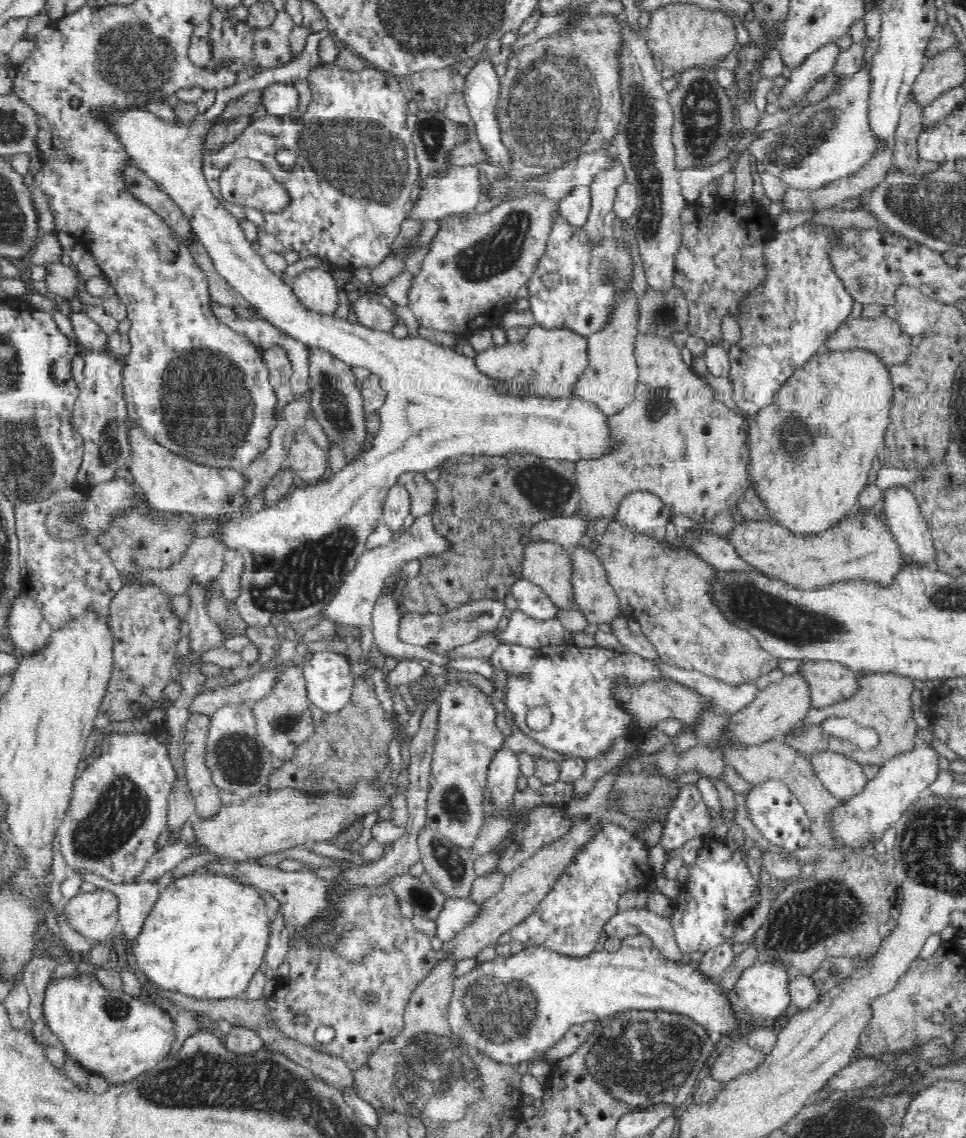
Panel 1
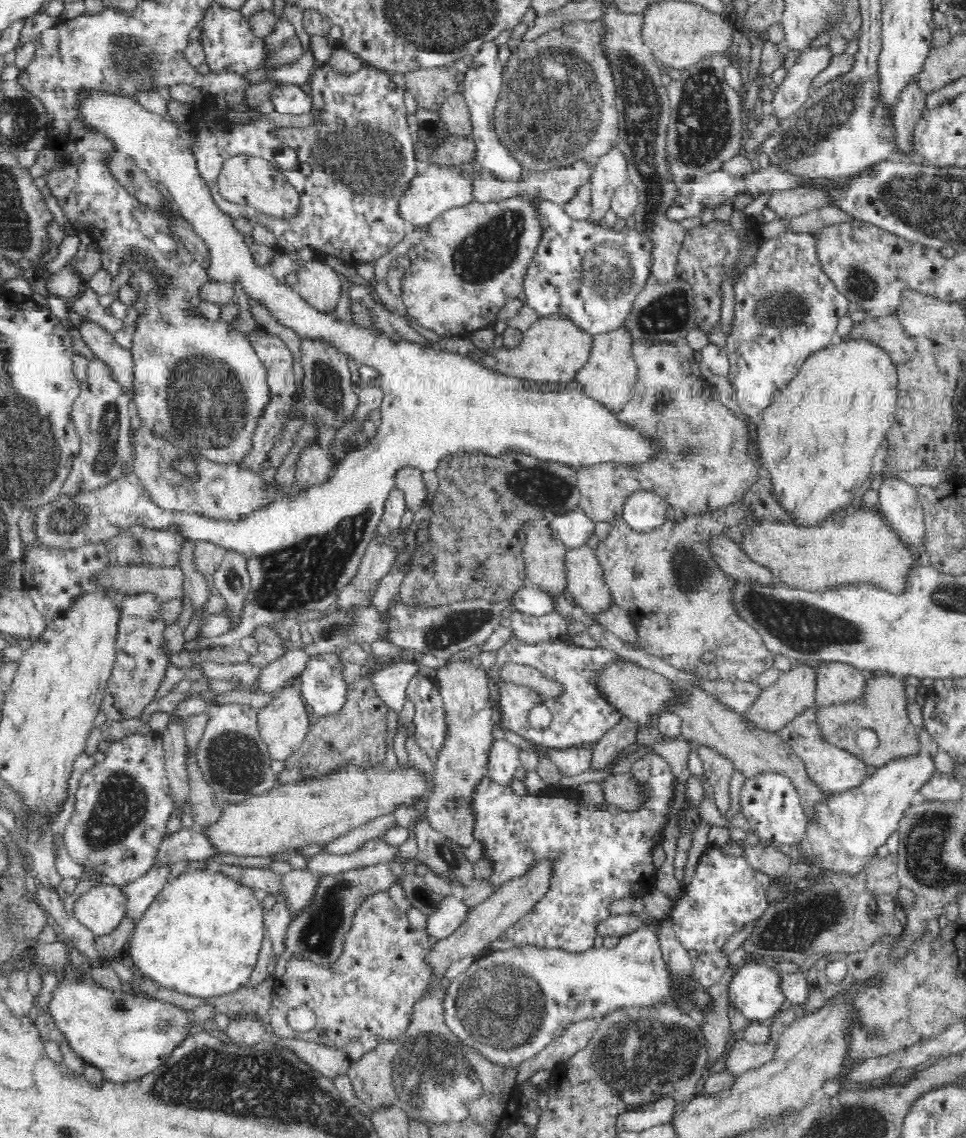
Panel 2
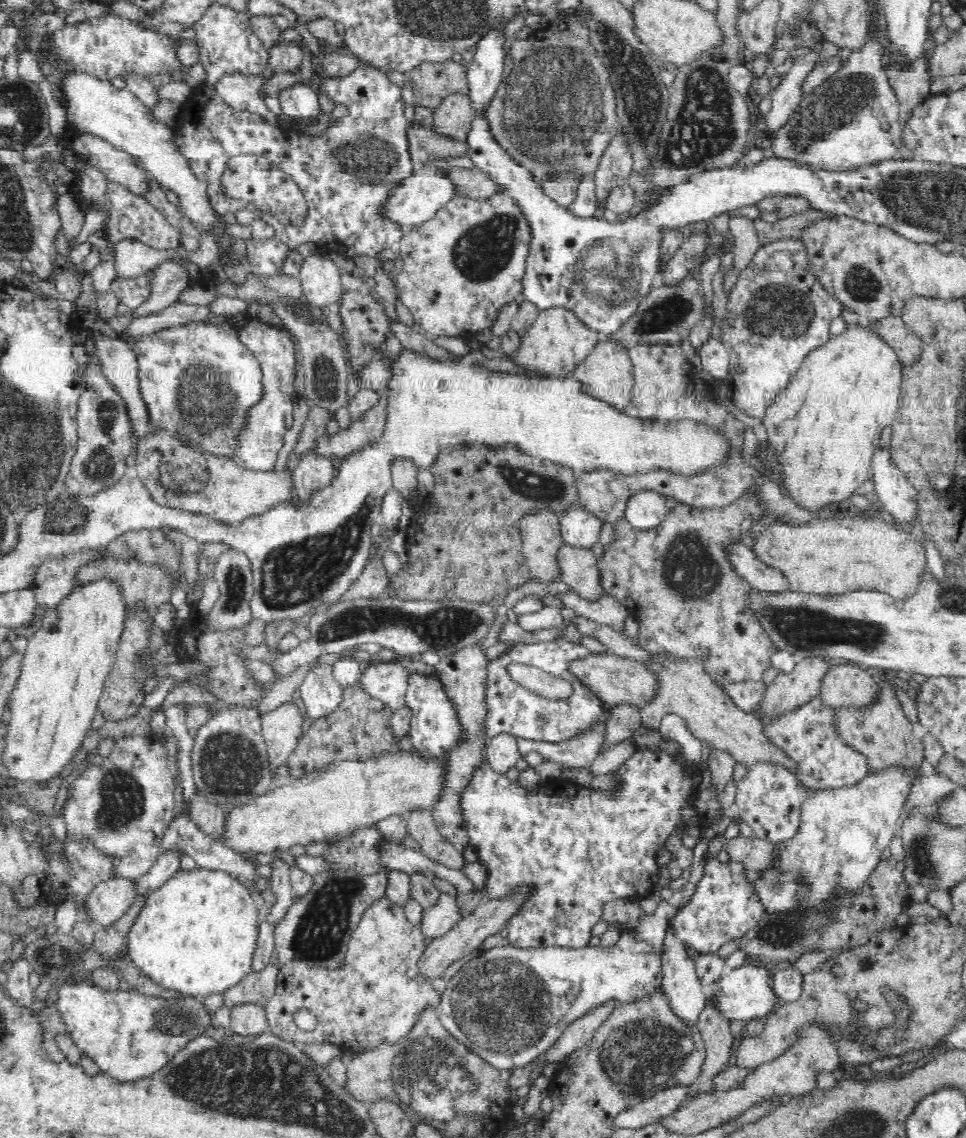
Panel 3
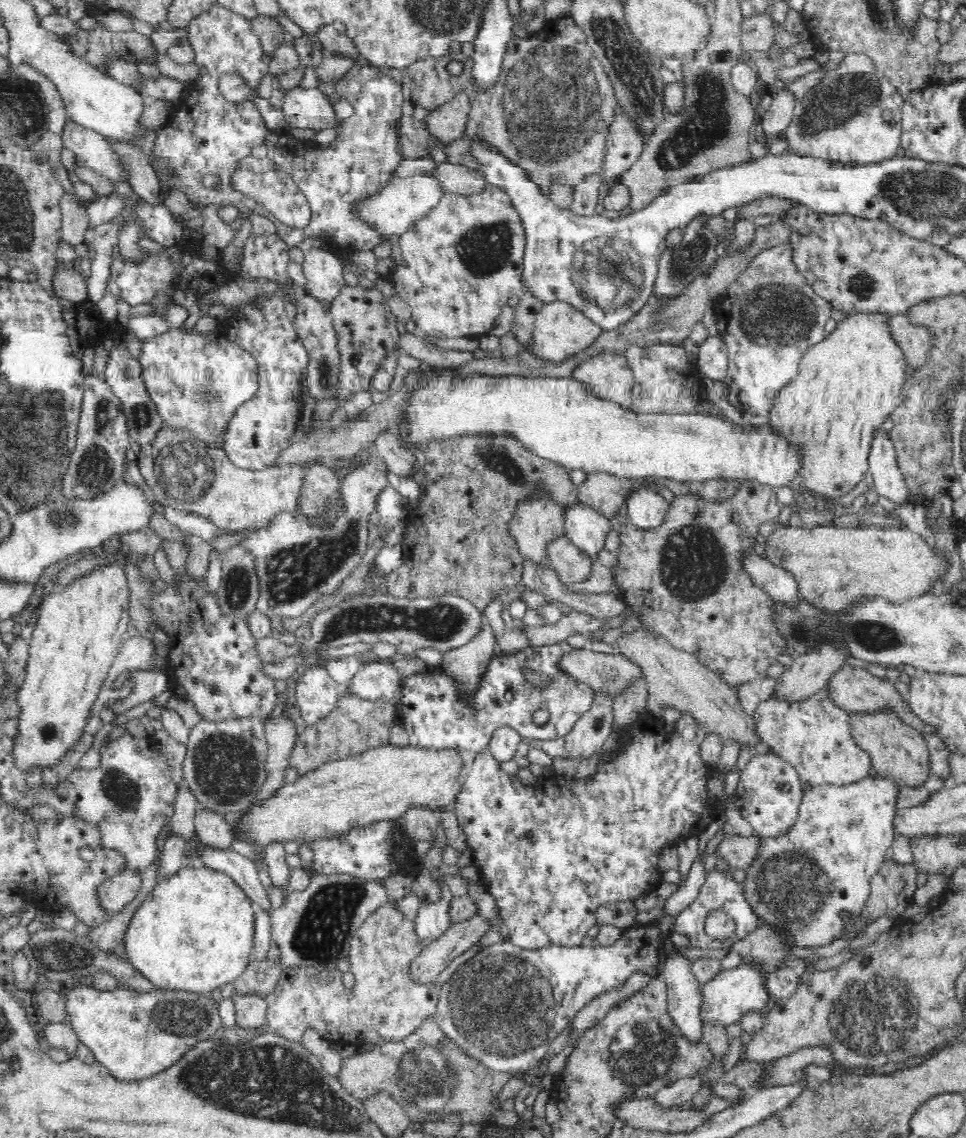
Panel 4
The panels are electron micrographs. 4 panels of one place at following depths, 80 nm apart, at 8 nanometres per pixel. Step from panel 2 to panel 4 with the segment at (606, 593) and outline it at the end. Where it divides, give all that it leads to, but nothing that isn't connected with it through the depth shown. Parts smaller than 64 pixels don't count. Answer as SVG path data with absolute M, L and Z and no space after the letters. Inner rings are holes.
M565 534L553 538L545 548L549 566L567 584L582 583L589 579L592 563L590 557L580 550Z

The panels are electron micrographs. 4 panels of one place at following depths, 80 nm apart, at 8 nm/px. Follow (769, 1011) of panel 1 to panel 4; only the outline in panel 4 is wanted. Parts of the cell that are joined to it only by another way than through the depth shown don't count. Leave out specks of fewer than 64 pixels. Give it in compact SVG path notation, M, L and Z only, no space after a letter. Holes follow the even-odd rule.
M741 964L729 970L721 969L712 980L700 984L701 1005L699 1015L703 1024L730 1026L738 1023L748 1009L763 1010L768 1006L770 994L763 986L762 976L753 965Z

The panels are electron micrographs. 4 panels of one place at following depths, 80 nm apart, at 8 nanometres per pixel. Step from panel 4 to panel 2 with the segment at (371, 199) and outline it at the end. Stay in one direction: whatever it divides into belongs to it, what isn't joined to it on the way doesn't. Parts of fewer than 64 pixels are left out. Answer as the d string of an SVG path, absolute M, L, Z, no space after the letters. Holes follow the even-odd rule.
M429 164L425 172L410 179L408 186L397 200L397 215L409 228L424 226L432 222L439 214L456 205L474 200L471 195L471 183L457 167Z

